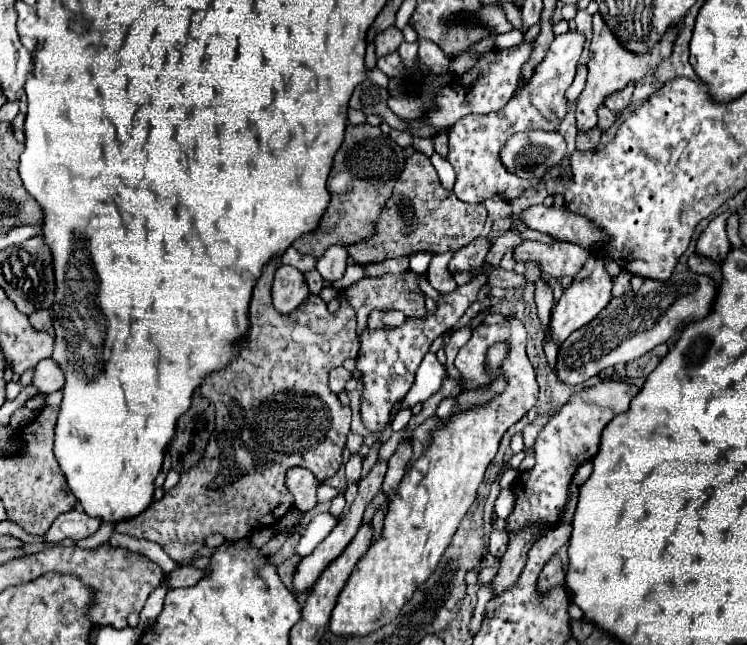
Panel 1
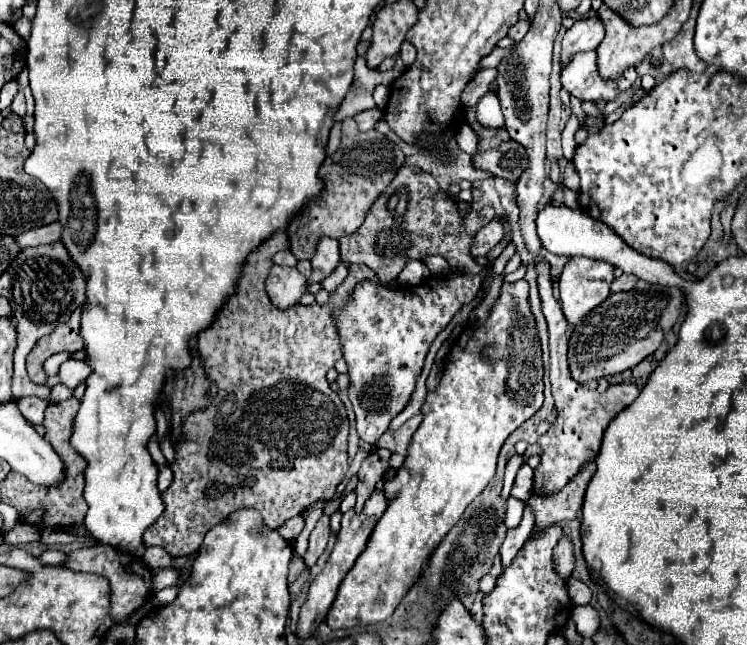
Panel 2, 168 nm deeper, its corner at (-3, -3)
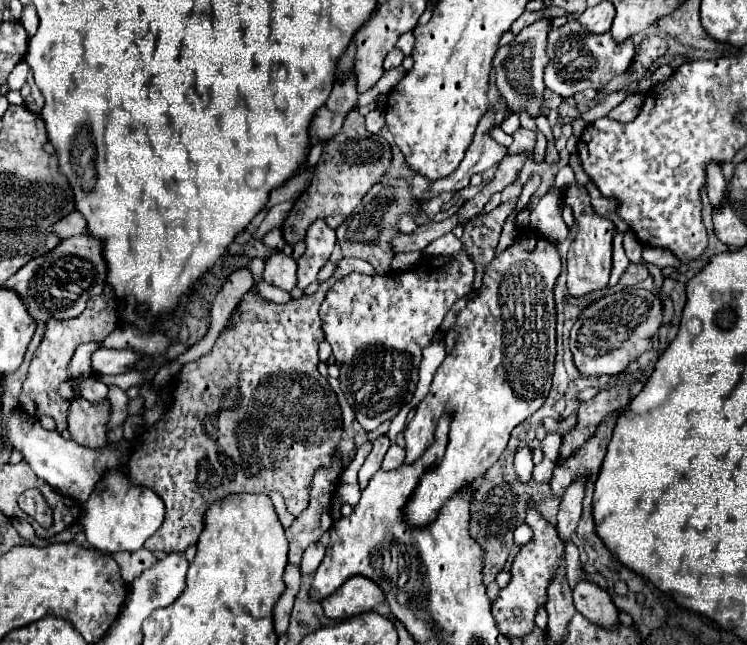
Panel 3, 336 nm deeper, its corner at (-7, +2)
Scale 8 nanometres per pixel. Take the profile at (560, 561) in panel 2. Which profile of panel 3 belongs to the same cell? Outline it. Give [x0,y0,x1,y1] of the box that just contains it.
[557,478,585,540]

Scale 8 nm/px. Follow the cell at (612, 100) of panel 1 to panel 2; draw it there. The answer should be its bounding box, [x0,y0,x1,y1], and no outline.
[561,51,638,101]

